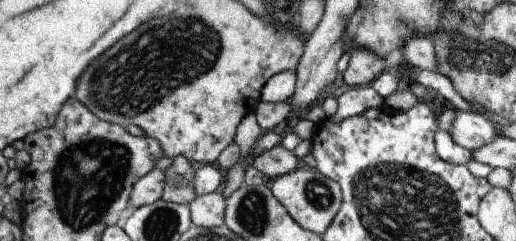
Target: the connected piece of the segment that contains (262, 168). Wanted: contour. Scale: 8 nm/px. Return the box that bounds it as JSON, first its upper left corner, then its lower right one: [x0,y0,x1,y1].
[253,143,297,179]

